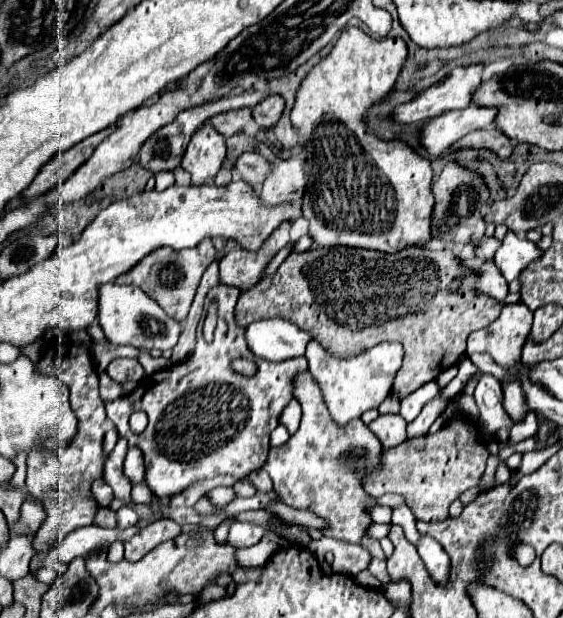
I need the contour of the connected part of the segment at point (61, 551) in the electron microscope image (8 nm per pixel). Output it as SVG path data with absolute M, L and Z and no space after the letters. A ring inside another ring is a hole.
M83 526L75 532L69 532L61 542L53 542L49 552L38 554L33 557L30 563L30 572L35 574L39 568L51 566L55 560L67 564L77 556L85 556L89 550L93 550L99 544L111 544L117 540L125 542L131 539L138 532L136 526L120 531L117 528L101 528L101 526Z

